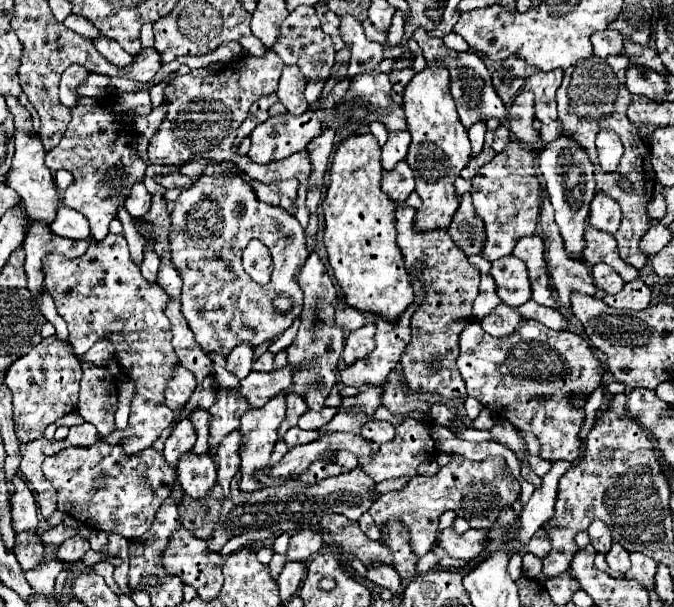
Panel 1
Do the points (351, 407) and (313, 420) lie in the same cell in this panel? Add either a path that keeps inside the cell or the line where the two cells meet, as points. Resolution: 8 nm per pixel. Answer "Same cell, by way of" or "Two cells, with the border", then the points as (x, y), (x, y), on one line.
Two cells, with the border (319, 431), (320, 428), (327, 427), (327, 425), (331, 423), (332, 418), (334, 418), (334, 416), (339, 412), (338, 408)

